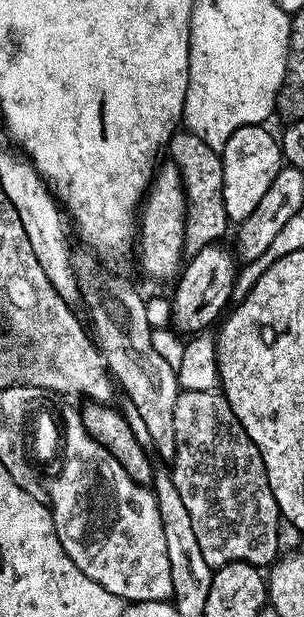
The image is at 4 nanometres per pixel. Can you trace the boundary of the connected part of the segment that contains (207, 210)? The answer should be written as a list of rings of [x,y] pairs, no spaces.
[[[178,128],[169,138],[167,147],[168,157],[179,168],[179,176],[183,180],[185,189],[185,249],[184,253],[191,256],[195,252],[203,252],[203,248],[220,243],[221,238],[228,230],[231,230],[231,223],[227,216],[227,208],[223,208],[223,164],[218,151],[211,148],[211,144],[199,140],[195,132]]]

